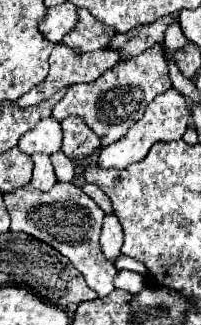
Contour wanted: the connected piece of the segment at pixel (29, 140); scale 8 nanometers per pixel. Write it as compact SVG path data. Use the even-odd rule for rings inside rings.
M47 117L43 121L37 123L37 127L29 133L25 133L19 139L19 149L27 155L35 155L35 153L43 153L43 155L53 155L61 149L63 143L63 131L61 131L61 123L53 117Z

